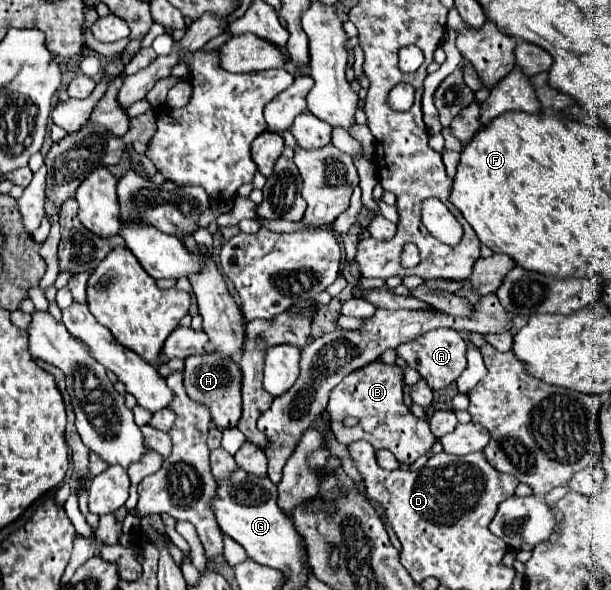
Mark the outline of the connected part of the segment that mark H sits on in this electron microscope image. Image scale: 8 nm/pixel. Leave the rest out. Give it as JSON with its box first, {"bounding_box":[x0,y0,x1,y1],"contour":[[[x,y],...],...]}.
{"bounding_box":[184,353,242,429],"contour":[[[218,353],[188,357],[186,359],[186,369],[184,369],[184,383],[186,383],[188,395],[194,397],[194,401],[210,407],[212,421],[220,429],[236,427],[236,423],[240,419],[240,413],[242,413],[242,393],[240,393],[242,373],[240,373],[238,363],[226,361],[226,357],[222,357]]]}

